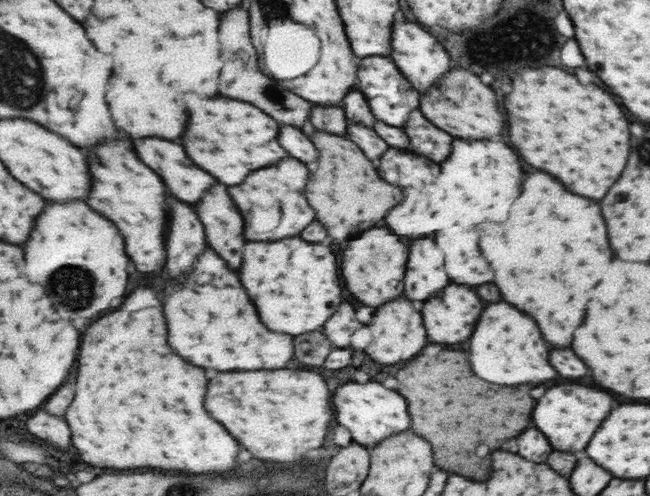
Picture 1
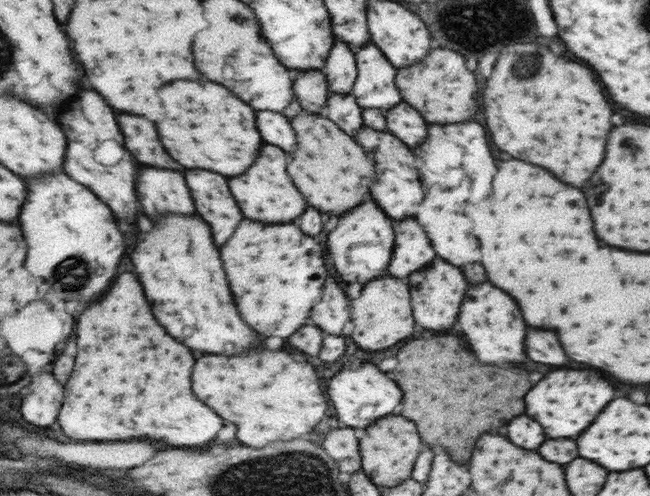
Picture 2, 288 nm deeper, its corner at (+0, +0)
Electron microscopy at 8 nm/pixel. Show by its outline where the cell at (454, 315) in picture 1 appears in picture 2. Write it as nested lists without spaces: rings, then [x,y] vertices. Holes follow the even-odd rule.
[[[437,258],[437,264],[433,264],[433,268],[425,268],[425,272],[409,276],[409,288],[413,288],[413,312],[417,312],[419,326],[429,330],[449,330],[455,324],[459,304],[467,292],[467,282],[463,280],[459,268]]]

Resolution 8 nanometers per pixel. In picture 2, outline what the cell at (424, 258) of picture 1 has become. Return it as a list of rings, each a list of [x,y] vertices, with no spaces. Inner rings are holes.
[[[401,220],[397,222],[397,256],[393,256],[393,268],[389,268],[389,274],[393,278],[407,278],[411,272],[425,268],[435,258],[431,244],[421,230],[421,226],[415,220]]]

